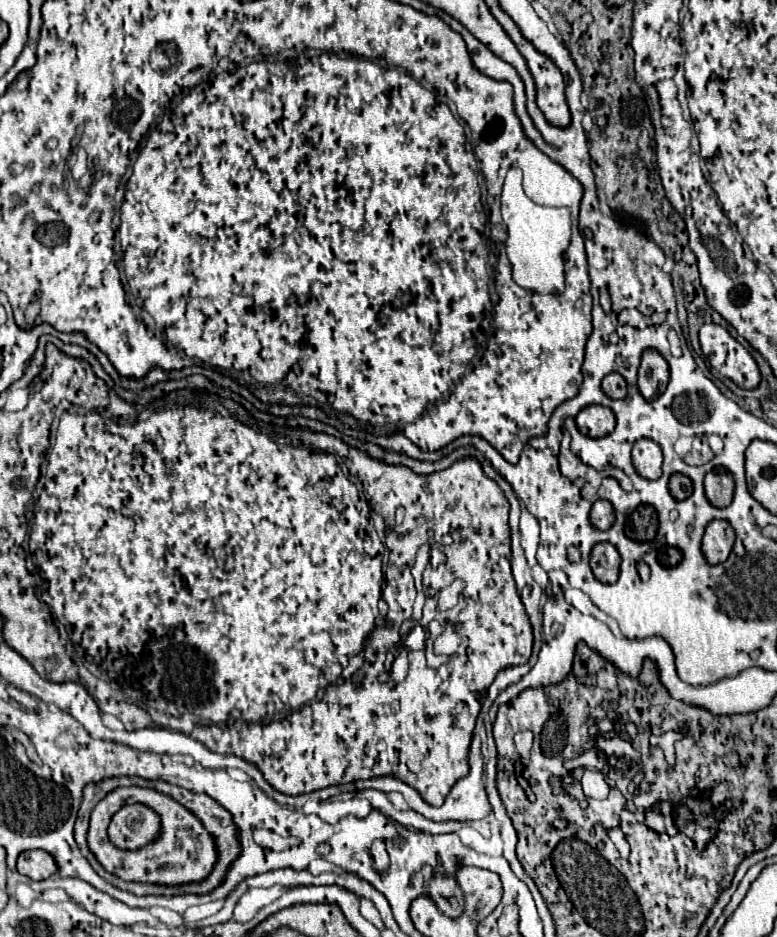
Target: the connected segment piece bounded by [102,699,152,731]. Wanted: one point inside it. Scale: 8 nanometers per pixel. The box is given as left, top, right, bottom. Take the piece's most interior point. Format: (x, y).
(134, 717)

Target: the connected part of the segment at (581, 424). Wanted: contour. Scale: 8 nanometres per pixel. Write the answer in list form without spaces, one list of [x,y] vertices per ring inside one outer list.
[[[588,405],[576,415],[576,425],[582,435],[588,437],[604,437],[614,431],[616,415],[610,407],[604,405]]]

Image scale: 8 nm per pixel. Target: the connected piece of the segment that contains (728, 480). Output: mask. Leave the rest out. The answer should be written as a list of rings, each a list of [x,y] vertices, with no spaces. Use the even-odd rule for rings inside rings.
[[[712,469],[706,473],[704,479],[704,489],[706,497],[714,507],[726,507],[732,503],[734,495],[734,477],[730,471],[722,469]]]

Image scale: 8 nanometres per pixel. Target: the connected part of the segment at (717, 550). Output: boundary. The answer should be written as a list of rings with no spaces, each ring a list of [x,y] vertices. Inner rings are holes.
[[[714,519],[708,523],[704,539],[702,539],[702,553],[708,563],[716,565],[728,559],[734,545],[734,529],[724,519]]]

